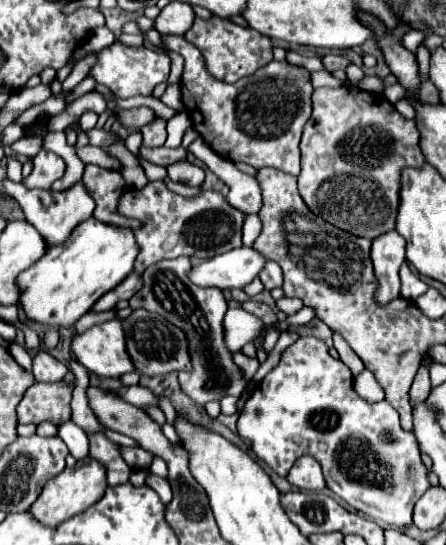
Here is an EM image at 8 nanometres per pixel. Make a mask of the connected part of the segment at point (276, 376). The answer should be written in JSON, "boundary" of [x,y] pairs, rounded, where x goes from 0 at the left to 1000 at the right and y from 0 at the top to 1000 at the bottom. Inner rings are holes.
{"boundary":[[[702,617],[673,618],[668,626],[655,629],[628,655],[628,666],[592,692],[592,699],[570,714],[570,721],[561,725],[561,732],[552,736],[543,758],[538,758],[538,769],[534,769],[534,798],[556,806],[565,813],[565,828],[605,857],[614,861],[623,872],[641,875],[646,864],[655,861],[659,846],[677,835],[695,835],[704,839],[717,853],[722,853],[722,864],[726,864],[726,879],[731,879],[731,890],[740,901],[749,901],[762,916],[771,916],[789,934],[843,952],[843,956],[861,956],[861,960],[874,960],[874,963],[888,963],[888,967],[915,967],[924,960],[924,934],[928,934],[928,923],[964,897],[964,883],[960,883],[960,861],[955,853],[946,850],[942,842],[942,820],[937,820],[937,809],[928,802],[924,791],[906,791],[897,783],[897,765],[888,758],[883,747],[874,747],[865,736],[852,736],[852,739],[825,739],[816,736],[794,714],[789,714],[789,688],[785,688],[785,677],[762,662],[762,659],[744,659],[740,648],[735,648],[735,637],[731,629],[722,629],[717,622]],[[717,813],[731,813],[731,824],[722,828],[717,824]]]}

